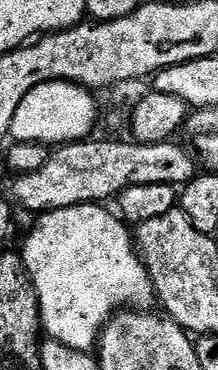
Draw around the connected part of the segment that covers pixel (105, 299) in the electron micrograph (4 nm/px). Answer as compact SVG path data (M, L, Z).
M84 203L58 211L46 211L38 218L41 220L37 228L26 237L23 250L25 270L37 290L44 334L52 342L62 343L82 353L92 352L98 346L106 323L118 311L125 308L149 309L155 303L153 282L135 250L135 239L130 228L114 212L113 216L105 209L95 203Z

